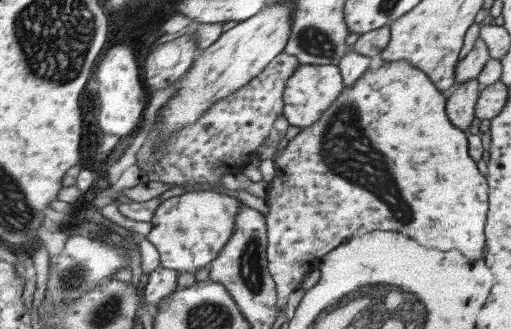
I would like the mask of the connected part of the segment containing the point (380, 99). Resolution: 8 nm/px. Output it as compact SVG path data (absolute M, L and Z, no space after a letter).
M410 61L383 62L375 69L368 67L367 71L352 86L344 86L343 91L329 105L328 110L313 125L304 127L289 141L283 153L275 159L276 176L269 183L266 199L266 204L270 209L266 216L268 233L266 256L268 257L269 273L276 283L277 310L285 310L289 295L301 287L303 275L307 271L319 267L326 253L333 251L338 245L343 244L343 241L347 241L355 235L361 236L377 231L397 231L415 239L419 245L425 245L425 247L433 247L445 252L458 250L471 261L483 258L482 253L486 245L484 227L488 212L488 181L469 156L467 133L454 127L452 121L447 119L448 115L445 111L447 100L443 92L438 90L430 80L430 77Z

